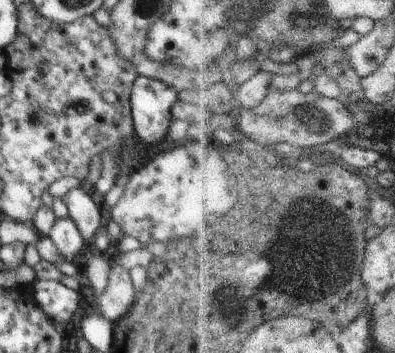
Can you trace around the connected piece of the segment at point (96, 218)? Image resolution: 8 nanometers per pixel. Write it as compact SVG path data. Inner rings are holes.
M80 186L71 189L63 197L68 216L75 222L84 240L91 240L101 230L101 213L91 196Z

